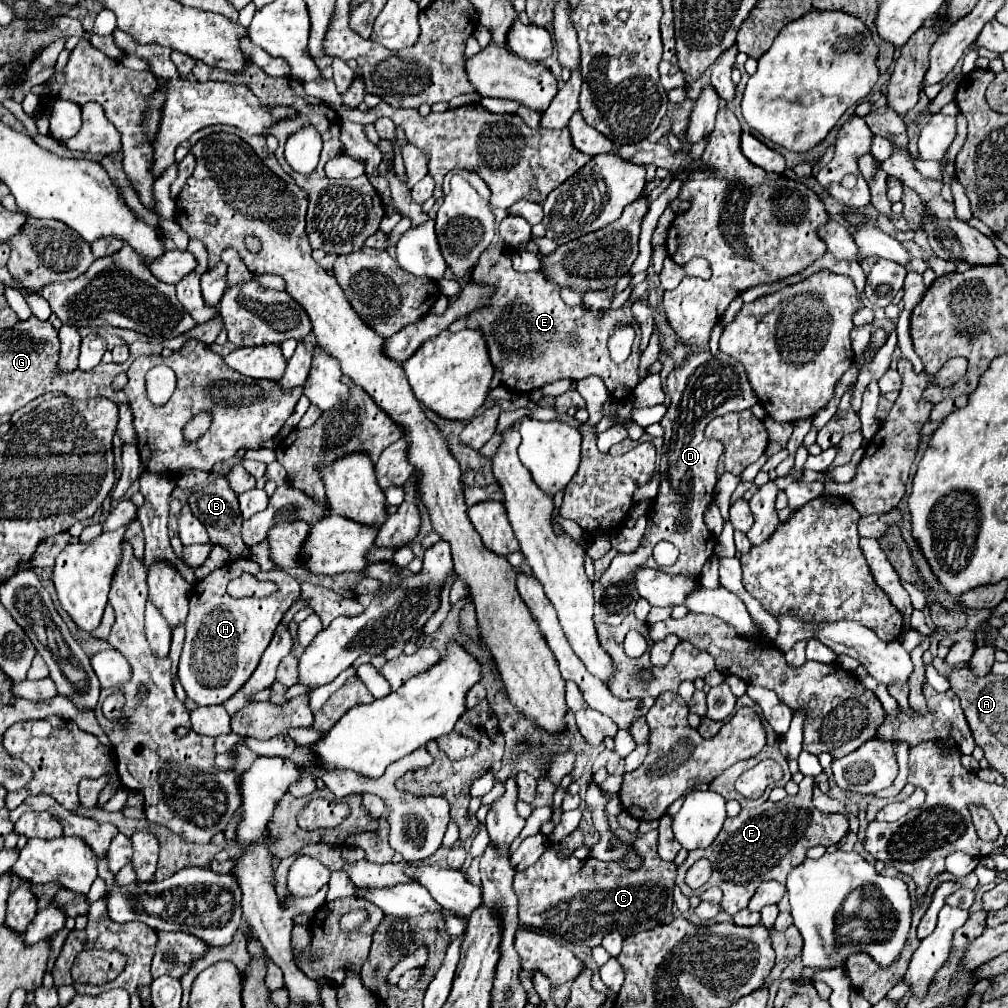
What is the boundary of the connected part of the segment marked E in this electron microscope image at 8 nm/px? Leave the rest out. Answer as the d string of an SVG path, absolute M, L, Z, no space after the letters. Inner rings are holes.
M497 243L497 248L484 252L479 265L471 277L471 281L481 285L497 287L497 293L487 309L479 309L469 317L455 321L449 329L479 329L485 337L489 357L495 369L501 371L501 383L515 393L531 393L533 389L541 389L547 383L559 379L581 381L585 377L597 375L603 379L609 395L615 401L625 401L631 391L641 383L639 377L639 341L641 333L637 333L637 341L633 345L633 353L621 365L615 365L609 357L607 339L613 333L613 327L619 319L633 323L631 299L625 301L619 309L593 311L585 305L569 307L559 297L559 285L547 281L545 273L529 271L519 273L513 269L511 253L506 253L505 243Z

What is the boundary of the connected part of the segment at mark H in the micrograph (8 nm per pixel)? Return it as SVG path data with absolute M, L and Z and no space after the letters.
M239 559L199 581L189 599L189 615L185 623L187 637L179 659L179 679L187 697L201 707L225 703L247 683L259 665L277 623L299 599L299 585L277 585L277 593L263 599L233 599L225 591L227 583L243 573L251 573L259 581L269 581L269 573L261 571L255 561Z

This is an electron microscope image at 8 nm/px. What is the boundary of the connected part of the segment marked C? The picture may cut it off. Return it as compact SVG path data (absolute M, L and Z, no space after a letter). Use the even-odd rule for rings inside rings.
M649 831L635 841L635 853L645 859L639 871L627 871L619 863L589 859L559 859L549 847L535 865L515 875L513 887L519 897L519 921L545 935L559 935L573 945L597 947L603 935L619 931L623 937L653 929L663 923L673 907L673 885L677 865L659 859L657 831Z

